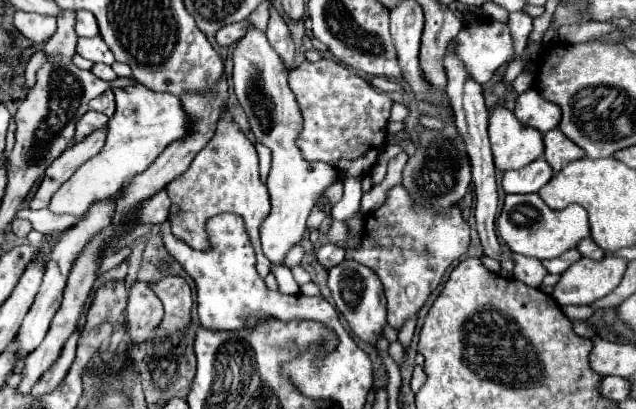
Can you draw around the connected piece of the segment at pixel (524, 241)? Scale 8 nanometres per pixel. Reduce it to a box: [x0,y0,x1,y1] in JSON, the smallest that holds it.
[498,193,590,259]

